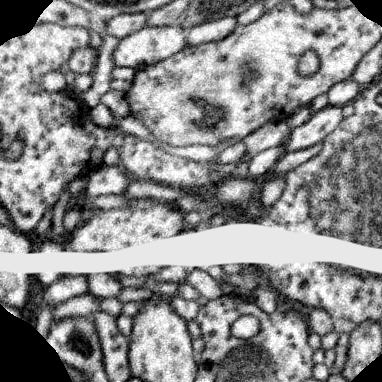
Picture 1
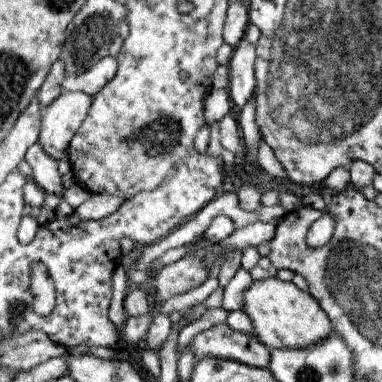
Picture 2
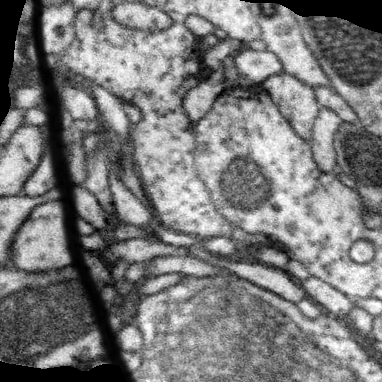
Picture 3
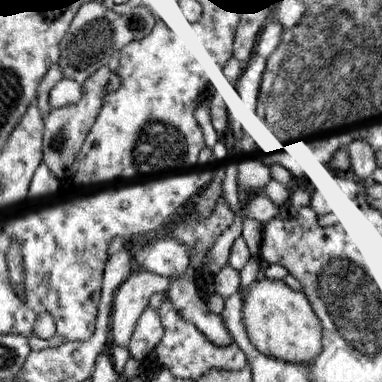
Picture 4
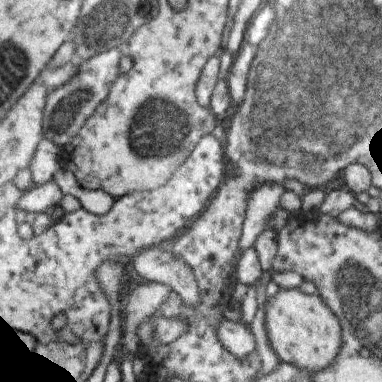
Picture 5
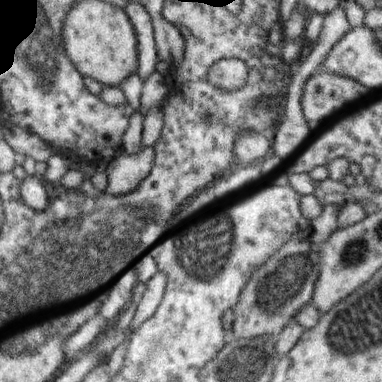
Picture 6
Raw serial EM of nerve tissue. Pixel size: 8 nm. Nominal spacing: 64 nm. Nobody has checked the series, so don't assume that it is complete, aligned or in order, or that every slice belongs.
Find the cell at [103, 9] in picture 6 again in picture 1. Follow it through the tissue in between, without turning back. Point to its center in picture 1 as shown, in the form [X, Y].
[160, 355]

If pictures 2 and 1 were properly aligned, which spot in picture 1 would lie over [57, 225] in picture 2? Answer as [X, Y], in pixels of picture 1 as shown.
[75, 102]

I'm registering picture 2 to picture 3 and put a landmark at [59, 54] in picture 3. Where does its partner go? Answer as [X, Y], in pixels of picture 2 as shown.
[100, 349]

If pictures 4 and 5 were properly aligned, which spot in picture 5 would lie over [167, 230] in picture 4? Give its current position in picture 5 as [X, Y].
[175, 245]

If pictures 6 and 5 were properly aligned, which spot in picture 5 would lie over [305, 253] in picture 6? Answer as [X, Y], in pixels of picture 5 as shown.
[58, 133]

